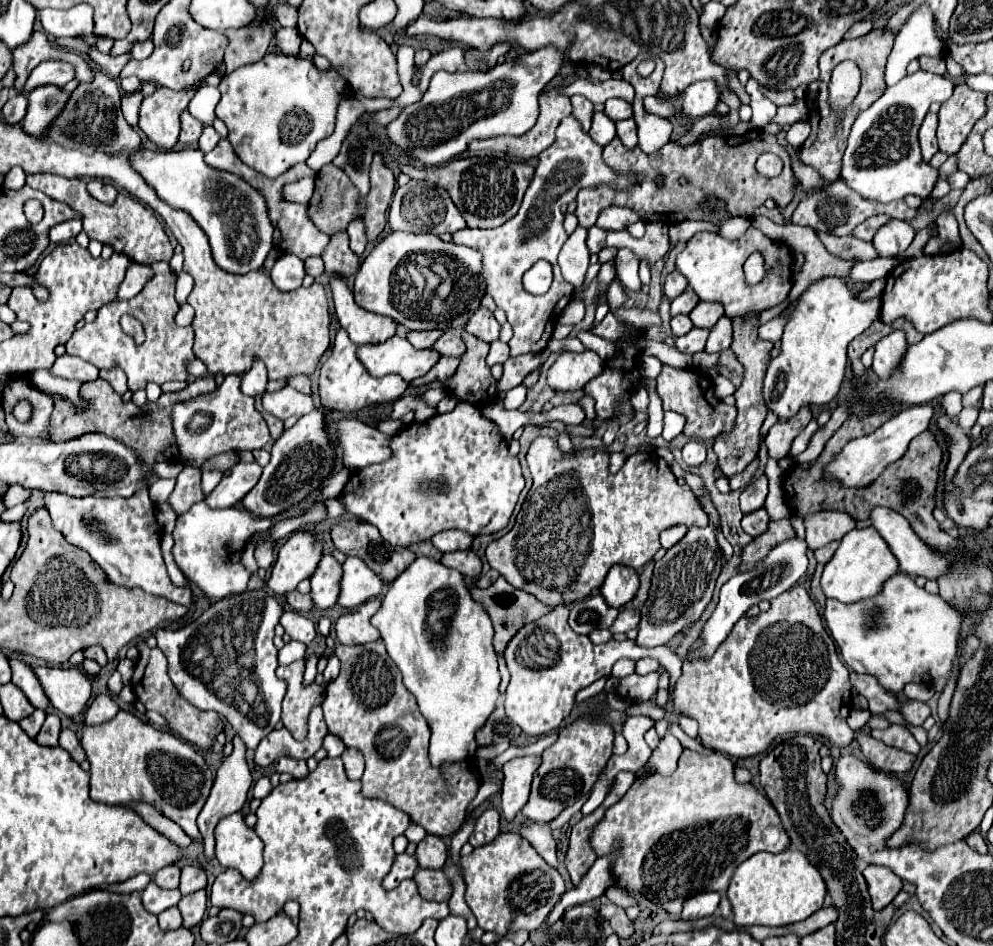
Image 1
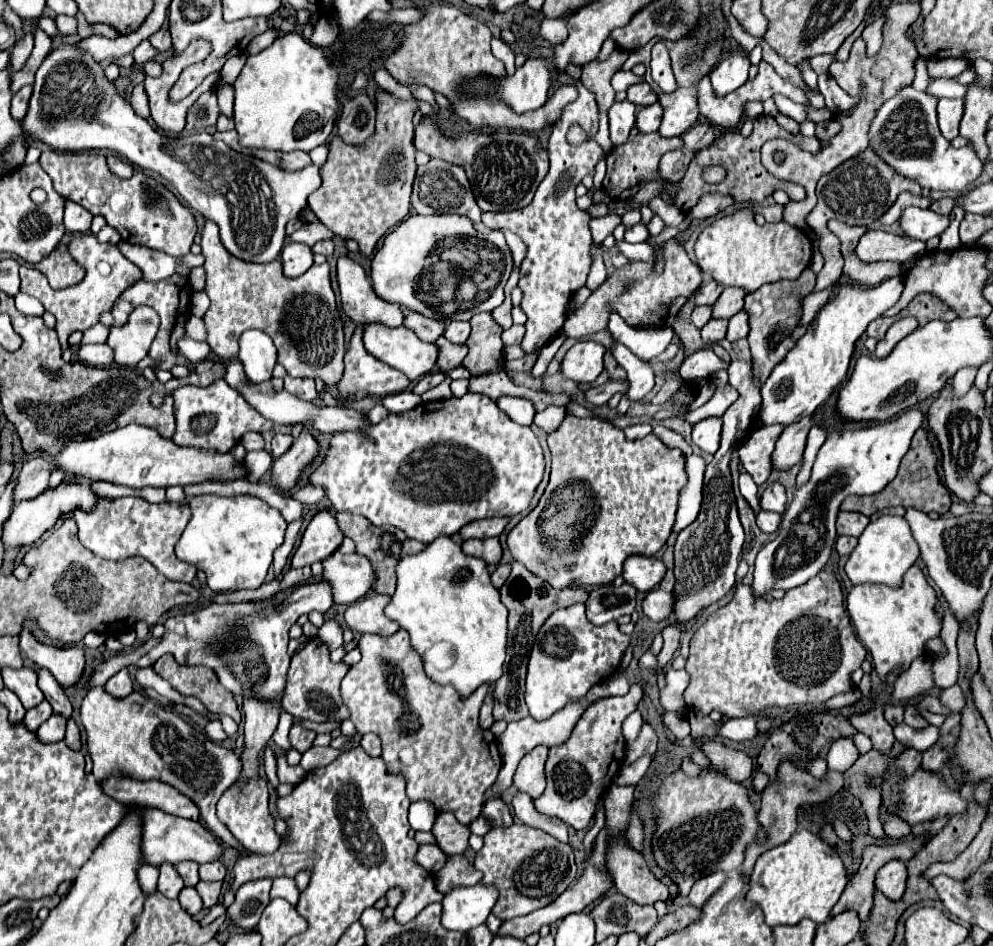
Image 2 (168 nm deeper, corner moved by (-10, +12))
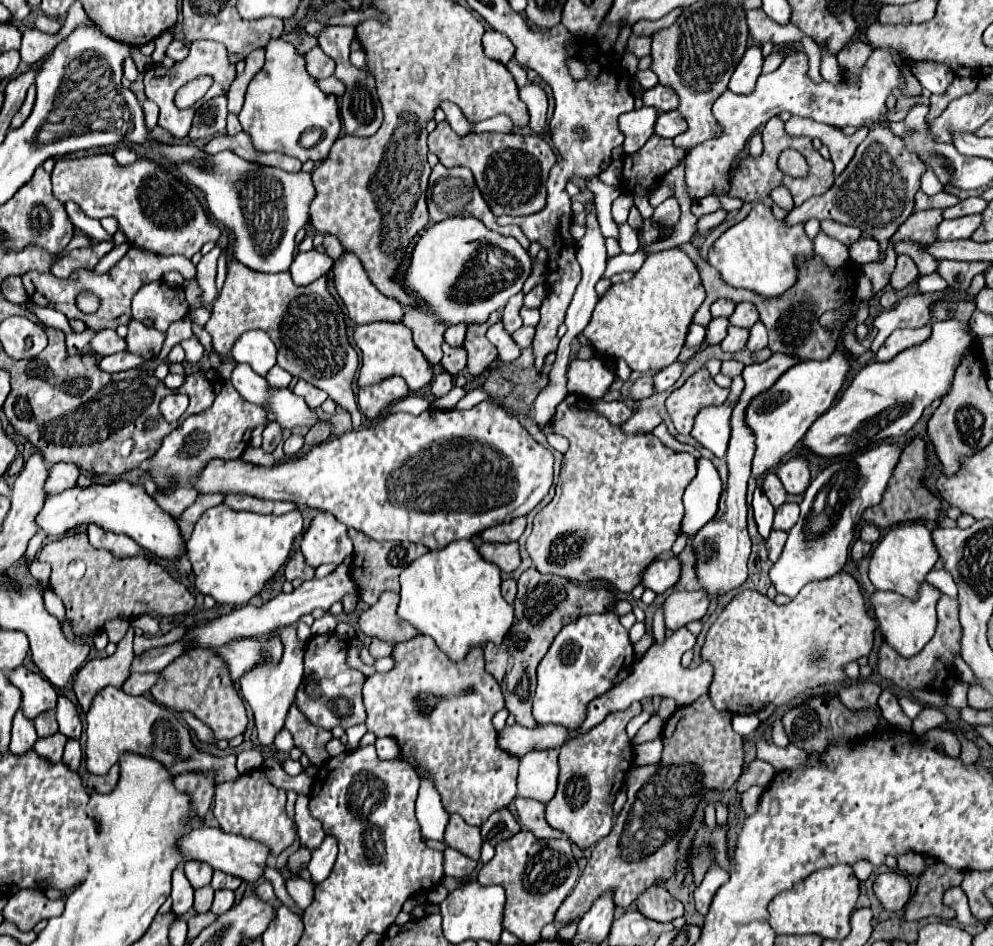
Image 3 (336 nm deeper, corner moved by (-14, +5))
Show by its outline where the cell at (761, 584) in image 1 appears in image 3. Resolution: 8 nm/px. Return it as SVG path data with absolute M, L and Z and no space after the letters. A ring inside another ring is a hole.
M881 444L881 446L875 446L875 448L869 448L869 450L867 450L867 452L863 452L863 454L859 454L859 456L855 456L855 458L851 458L851 460L837 460L837 462L833 462L833 464L831 464L831 466L827 466L827 468L825 468L825 470L823 470L823 472L821 472L821 474L819 474L819 476L817 476L817 478L815 478L815 480L813 480L813 482L811 482L811 486L809 486L809 488L807 488L807 492L805 492L805 496L803 496L803 502L801 502L801 518L799 518L799 522L797 522L797 524L795 524L795 526L793 526L793 528L791 528L791 532L789 532L789 538L787 538L787 544L785 544L785 550L783 550L783 554L781 554L781 558L779 558L779 562L775 562L775 564L773 564L773 568L771 568L771 574L769 574L769 576L771 576L771 580L773 580L773 586L775 586L775 590L777 590L777 592L779 592L779 594L785 594L785 596L791 596L791 598L793 598L793 596L797 596L797 592L799 592L799 590L801 590L801 588L803 588L803 586L805 586L805 584L807 584L807 582L811 582L811 580L825 580L825 578L831 578L831 576L835 576L835 574L837 574L837 572L841 572L841 570L843 570L843 566L845 566L845 562L847 562L847 560L849 560L849 546L851 546L851 542L853 542L853 538L855 538L855 530L857 530L857 524L859 524L859 522L861 522L861 514L863 514L863 510L865 510L865 508L869 508L869 506L873 506L873 504L879 504L879 502L881 502L881 496L883 496L883 492L885 492L885 488L887 488L887 482L889 482L889 478L891 478L891 474L893 474L893 468L895 468L895 466L897 466L897 462L899 462L899 454L901 454L901 452L899 452L899 448L897 448L897 446L891 446L891 444ZM829 490L839 490L839 502L837 502L837 500L835 500L835 502L829 502L829 498L827 498L827 496L829 496ZM821 492L827 492L827 494L825 494L825 496L823 496L823 498L827 498L827 510L825 510L825 512L823 512L823 516L821 516L821 514L817 514L817 516L815 516L815 514L813 514L813 504L815 504L815 498L819 498L819 494L821 494Z

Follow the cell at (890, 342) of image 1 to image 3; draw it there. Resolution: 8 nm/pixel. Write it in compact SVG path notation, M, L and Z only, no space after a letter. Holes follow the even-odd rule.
M929 324L923 326L923 328L915 328L915 330L909 330L909 328L895 330L895 332L885 340L885 344L879 348L877 360L887 362L887 360L895 358L899 352L903 352L905 348L911 348L911 346L917 346L917 344L925 342L929 336L931 336L931 326L929 326Z

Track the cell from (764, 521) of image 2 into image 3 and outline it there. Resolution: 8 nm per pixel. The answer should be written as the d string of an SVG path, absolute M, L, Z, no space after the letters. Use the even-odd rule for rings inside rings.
M771 532L769 540L767 540L767 552L769 552L769 560L771 562L777 562L779 560L779 554L783 552L783 546L785 546L785 540L787 540L787 534L785 532Z

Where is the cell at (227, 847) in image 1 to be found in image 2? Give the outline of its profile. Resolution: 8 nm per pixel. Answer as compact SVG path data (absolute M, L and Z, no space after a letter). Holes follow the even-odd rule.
M255 777L247 783L243 791L239 791L235 785L229 787L229 791L223 793L223 797L217 803L217 817L225 823L225 827L235 835L235 839L249 851L249 853L261 853L269 855L279 847L281 837L273 829L273 817L269 813L269 789L267 781L261 777Z

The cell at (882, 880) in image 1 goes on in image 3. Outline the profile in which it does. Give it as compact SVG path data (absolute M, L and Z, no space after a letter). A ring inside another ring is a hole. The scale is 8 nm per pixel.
M885 872L885 874L877 874L873 892L885 910L899 912L899 910L903 910L903 906L907 904L909 896L911 896L911 886L909 886L909 880L905 874Z

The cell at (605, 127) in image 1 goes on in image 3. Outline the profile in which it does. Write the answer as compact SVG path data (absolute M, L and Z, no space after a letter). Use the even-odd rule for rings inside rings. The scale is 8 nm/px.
M647 106L619 116L619 128L625 134L625 142L623 142L625 154L635 154L647 142L647 138L653 134L657 116L659 110Z

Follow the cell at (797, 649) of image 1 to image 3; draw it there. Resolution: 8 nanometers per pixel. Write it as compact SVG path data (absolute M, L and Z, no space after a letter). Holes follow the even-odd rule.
M839 572L827 580L811 580L789 604L783 606L777 606L755 590L743 590L713 622L701 650L703 660L711 662L715 668L715 676L709 688L711 700L717 710L751 714L767 702L783 706L805 690L827 690L829 686L839 686L847 678L843 666L871 652L875 630L877 622L869 616L863 592L857 580L847 572Z

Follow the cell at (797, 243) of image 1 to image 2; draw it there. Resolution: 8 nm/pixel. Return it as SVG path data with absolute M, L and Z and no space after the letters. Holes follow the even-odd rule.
M869 229L861 239L859 245L855 249L855 255L863 261L863 263L871 263L871 261L911 261L919 255L923 255L925 251L925 243L923 241L915 241L903 235L893 235L893 233L885 233L879 229Z

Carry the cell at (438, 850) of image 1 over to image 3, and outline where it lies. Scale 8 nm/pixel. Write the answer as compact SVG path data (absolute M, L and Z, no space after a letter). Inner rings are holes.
M451 814L447 830L445 830L445 842L447 846L467 854L473 860L479 860L481 856L481 834L477 826L471 826L459 818L459 814Z

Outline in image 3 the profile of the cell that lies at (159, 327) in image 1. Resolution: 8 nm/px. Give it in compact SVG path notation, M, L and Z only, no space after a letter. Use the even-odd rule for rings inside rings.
M151 282L141 286L141 290L133 296L133 318L143 322L151 318L155 328L167 332L169 324L181 320L189 312L189 304L185 300L185 290L181 286L169 286L165 282Z

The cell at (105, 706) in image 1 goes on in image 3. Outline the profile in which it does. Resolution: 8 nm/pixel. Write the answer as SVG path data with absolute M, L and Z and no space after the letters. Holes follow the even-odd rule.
M155 672L155 674L131 674L131 678L123 684L123 690L127 694L139 696L139 694L149 692L155 686L155 682L159 682L159 672Z

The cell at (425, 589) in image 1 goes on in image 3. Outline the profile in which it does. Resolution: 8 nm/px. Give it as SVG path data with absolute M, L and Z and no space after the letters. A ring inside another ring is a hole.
M457 540L441 550L429 550L425 556L407 566L401 574L401 602L397 614L405 622L413 624L421 634L431 636L455 662L463 660L473 646L483 646L485 642L501 644L513 624L513 606L501 596L501 570L493 562L483 560L473 540Z

